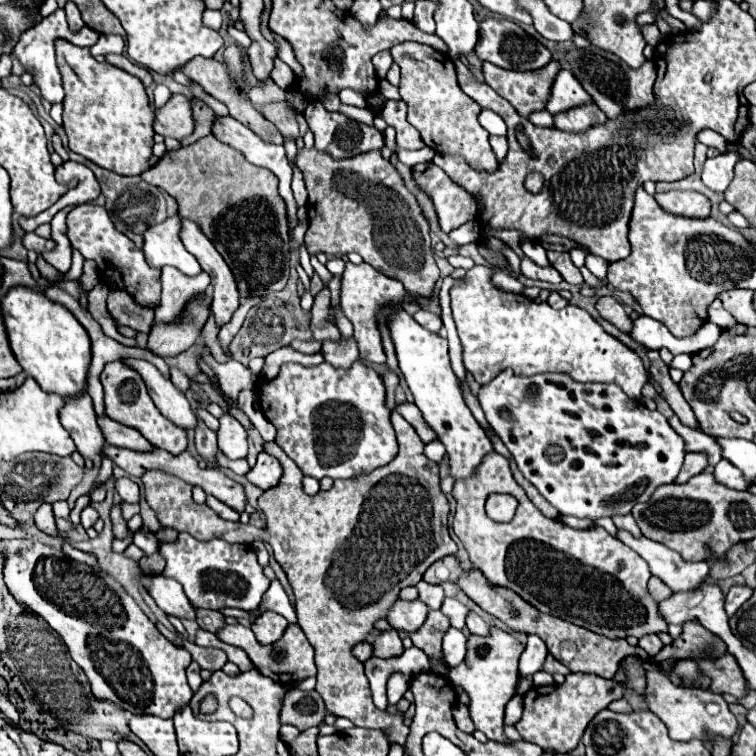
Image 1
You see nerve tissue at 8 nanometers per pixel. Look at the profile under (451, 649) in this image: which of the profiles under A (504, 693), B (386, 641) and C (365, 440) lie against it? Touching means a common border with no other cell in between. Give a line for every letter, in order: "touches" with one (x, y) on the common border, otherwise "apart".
A: touches (464, 655)
B: apart
C: apart

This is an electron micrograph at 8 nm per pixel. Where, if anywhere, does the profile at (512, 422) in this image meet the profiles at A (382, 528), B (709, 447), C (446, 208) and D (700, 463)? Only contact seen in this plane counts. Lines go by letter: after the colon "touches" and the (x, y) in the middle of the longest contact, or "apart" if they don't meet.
A: apart
B: touches (678, 434)
C: apart
D: touches (680, 467)

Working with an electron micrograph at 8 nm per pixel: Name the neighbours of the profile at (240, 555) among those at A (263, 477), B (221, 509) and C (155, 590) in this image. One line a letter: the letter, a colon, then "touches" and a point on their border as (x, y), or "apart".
A: apart
B: apart
C: touches (180, 586)

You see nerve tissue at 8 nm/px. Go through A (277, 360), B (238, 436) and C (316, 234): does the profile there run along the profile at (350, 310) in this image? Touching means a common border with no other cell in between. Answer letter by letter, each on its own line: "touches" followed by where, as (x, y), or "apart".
A: apart
B: apart
C: touches (391, 277)

